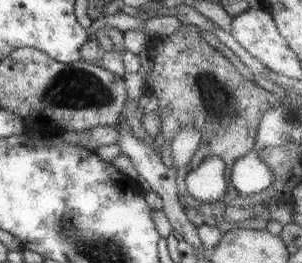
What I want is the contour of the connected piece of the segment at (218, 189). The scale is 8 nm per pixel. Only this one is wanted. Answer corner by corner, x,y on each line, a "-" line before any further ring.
220,157
205,158
186,175
186,192
190,193
200,204
219,200
226,190
224,167
225,164

